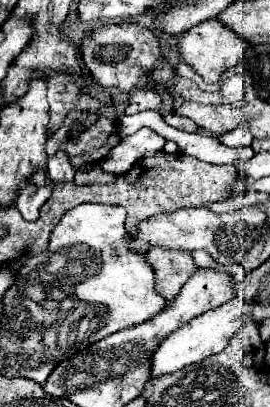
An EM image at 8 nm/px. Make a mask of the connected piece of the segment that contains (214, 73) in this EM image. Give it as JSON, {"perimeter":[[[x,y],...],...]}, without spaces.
{"perimeter":[[[218,18],[206,20],[194,28],[190,28],[186,32],[186,36],[180,40],[180,60],[188,62],[208,84],[214,84],[220,80],[220,76],[236,66],[236,62],[240,62],[242,52],[248,48],[246,42],[240,40],[240,36],[236,36],[236,32],[232,32],[230,28],[224,28],[224,24]]]}

